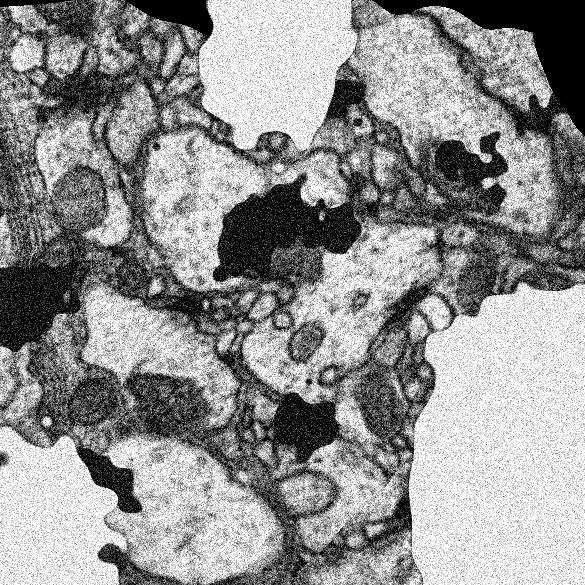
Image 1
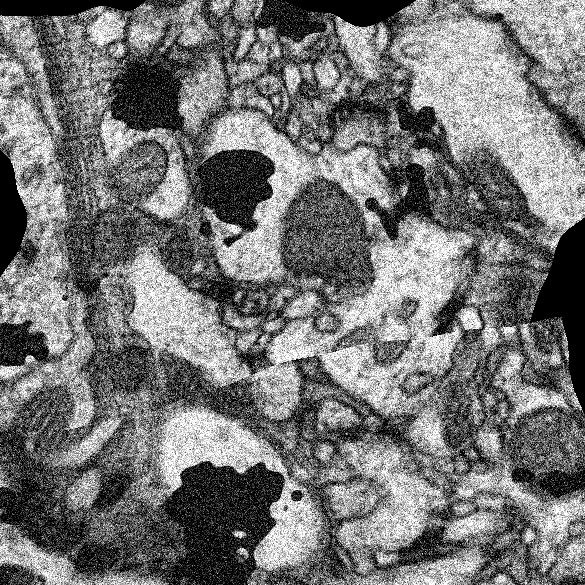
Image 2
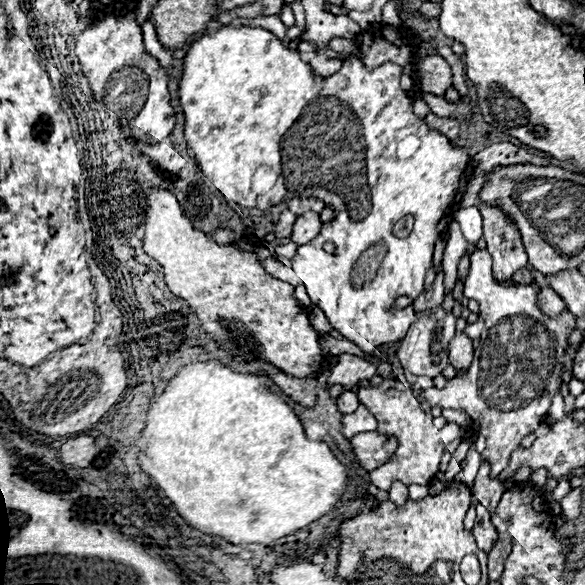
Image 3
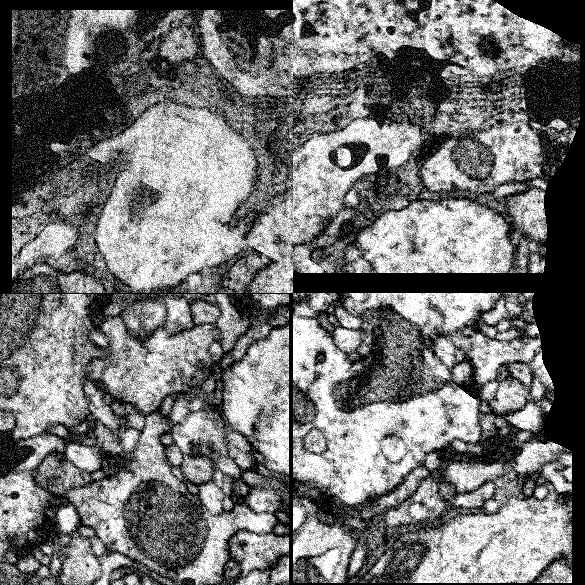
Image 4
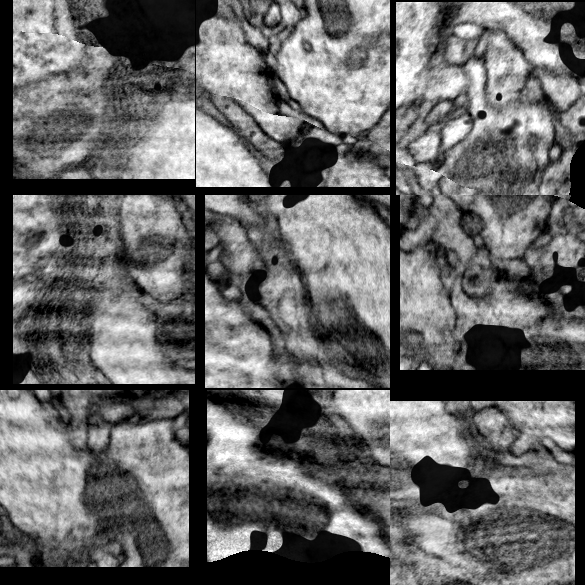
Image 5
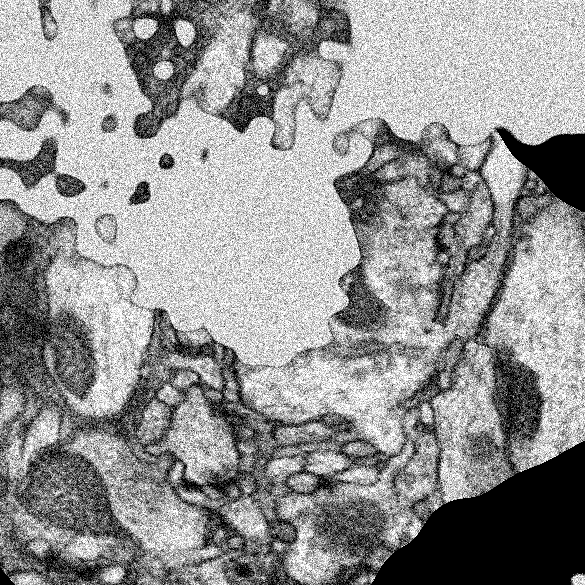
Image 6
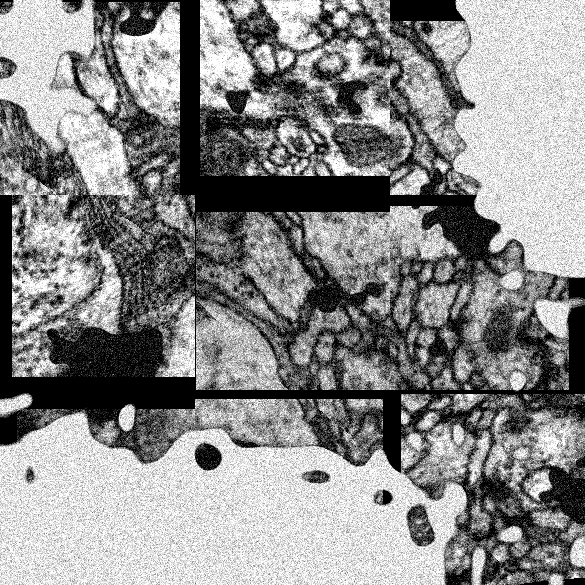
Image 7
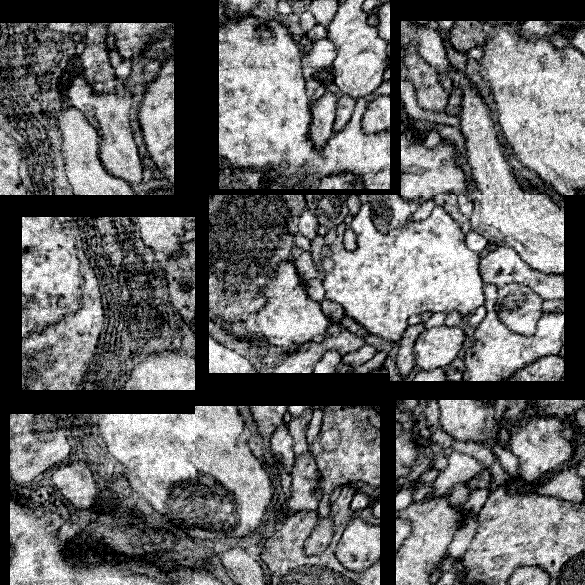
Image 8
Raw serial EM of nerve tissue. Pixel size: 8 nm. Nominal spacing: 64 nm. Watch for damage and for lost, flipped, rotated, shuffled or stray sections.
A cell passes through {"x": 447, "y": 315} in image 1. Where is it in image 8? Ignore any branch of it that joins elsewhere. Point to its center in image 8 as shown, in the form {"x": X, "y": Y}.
{"x": 476, "y": 241}

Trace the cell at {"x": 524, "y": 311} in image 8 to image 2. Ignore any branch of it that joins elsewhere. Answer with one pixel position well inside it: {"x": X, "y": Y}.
{"x": 496, "y": 290}

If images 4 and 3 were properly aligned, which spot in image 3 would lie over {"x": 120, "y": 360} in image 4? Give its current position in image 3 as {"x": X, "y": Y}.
{"x": 405, "y": 465}

